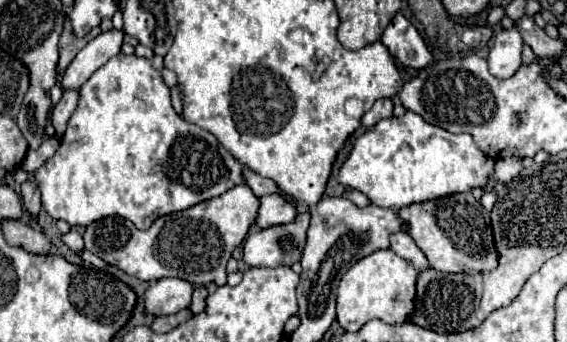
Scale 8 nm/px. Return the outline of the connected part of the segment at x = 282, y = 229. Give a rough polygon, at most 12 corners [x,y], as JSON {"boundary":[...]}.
{"boundary":[[311,213],[253,231],[243,243],[249,267],[301,259]]}

